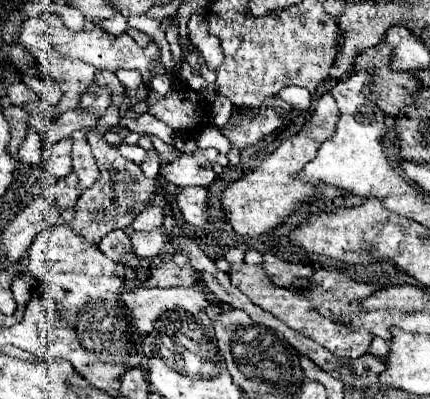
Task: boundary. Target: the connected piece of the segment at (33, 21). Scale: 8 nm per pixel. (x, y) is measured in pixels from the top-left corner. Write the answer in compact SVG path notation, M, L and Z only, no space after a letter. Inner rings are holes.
M37 16L37 18L27 18L21 26L21 36L19 36L19 44L23 48L27 48L29 52L43 52L43 54L63 54L67 58L79 58L91 66L95 66L95 70L109 70L109 72L117 72L119 68L131 68L131 70L139 70L145 82L151 82L153 76L157 74L167 74L165 66L159 62L157 68L151 68L153 60L161 60L159 58L159 48L155 42L149 42L145 48L141 48L129 34L121 34L121 36L111 36L109 32L105 32L99 22L95 22L91 32L75 32L69 30L57 16Z

